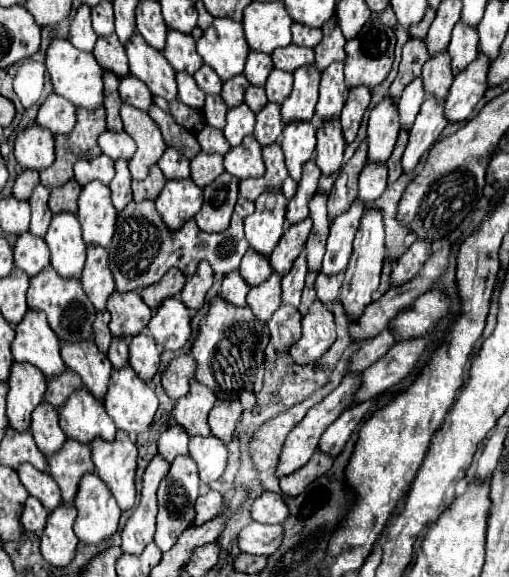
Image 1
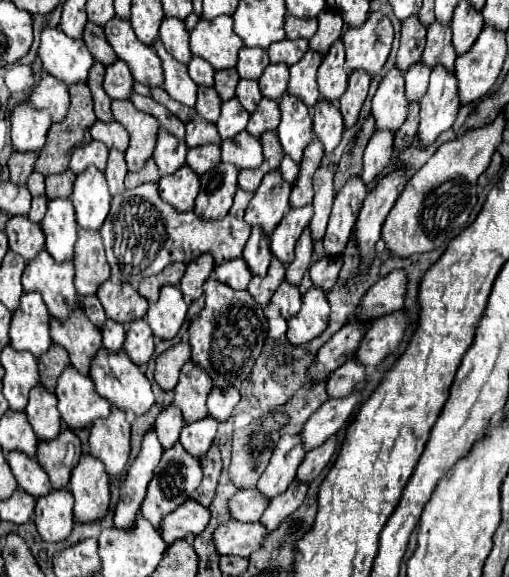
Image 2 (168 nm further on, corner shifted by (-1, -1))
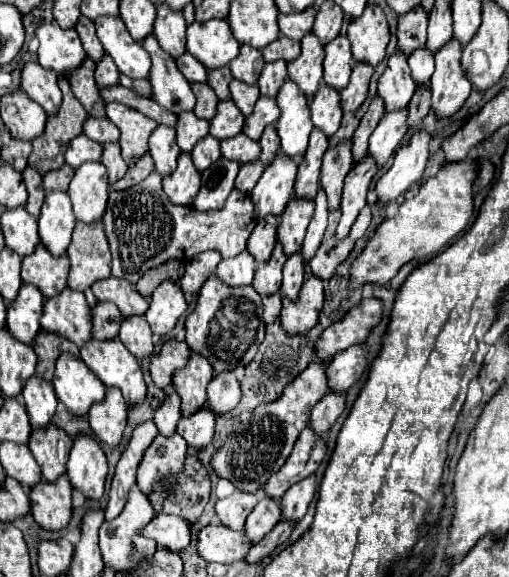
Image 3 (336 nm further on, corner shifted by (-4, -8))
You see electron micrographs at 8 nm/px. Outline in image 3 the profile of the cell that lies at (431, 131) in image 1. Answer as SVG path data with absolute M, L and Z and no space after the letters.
M456 40L448 42L436 54L436 72L430 80L432 88L432 106L430 110L436 114L438 120L452 118L468 100L472 86L460 66L462 48Z

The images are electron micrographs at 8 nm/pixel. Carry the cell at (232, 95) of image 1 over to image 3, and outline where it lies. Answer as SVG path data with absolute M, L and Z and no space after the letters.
M228 66L218 68L218 70L212 70L208 74L208 84L212 86L212 90L216 92L216 96L220 100L230 100L230 88L228 88L228 84L230 84L232 78L234 76L232 76L232 72L230 72Z

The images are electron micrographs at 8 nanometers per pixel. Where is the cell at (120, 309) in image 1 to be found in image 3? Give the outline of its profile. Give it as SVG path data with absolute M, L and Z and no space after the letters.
M106 278L102 282L96 282L92 286L94 296L100 302L114 302L122 314L122 318L128 316L140 316L148 308L148 302L130 286L128 282L122 282L122 278Z

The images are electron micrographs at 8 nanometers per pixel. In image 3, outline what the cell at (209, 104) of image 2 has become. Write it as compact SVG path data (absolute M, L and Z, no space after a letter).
M192 84L192 90L196 94L196 108L194 114L198 118L204 120L212 120L216 114L216 106L218 106L218 96L214 94L214 90L210 90L208 84Z

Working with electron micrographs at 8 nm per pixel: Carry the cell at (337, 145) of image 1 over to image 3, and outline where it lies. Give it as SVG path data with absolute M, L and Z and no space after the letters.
M322 84L318 94L314 94L310 102L310 112L314 126L322 130L328 138L332 138L342 124L340 94L336 90L330 90L326 84Z

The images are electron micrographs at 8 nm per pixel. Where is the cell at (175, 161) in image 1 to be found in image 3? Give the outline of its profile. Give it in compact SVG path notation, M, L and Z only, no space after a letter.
M158 126L150 136L150 154L156 164L156 172L160 176L168 176L174 172L178 156L182 154L176 144L176 134L168 126Z

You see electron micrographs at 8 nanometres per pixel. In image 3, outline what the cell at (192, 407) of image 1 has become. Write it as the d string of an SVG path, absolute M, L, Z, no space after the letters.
M192 354L188 364L178 370L172 378L172 384L182 398L182 414L192 416L206 404L206 388L214 378L212 366L200 354Z

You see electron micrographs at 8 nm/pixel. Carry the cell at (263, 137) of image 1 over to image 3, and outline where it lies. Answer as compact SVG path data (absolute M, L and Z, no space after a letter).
M260 96L254 106L254 112L246 118L242 132L252 140L260 140L264 128L268 124L276 124L278 118L280 118L280 108L276 106L276 100Z

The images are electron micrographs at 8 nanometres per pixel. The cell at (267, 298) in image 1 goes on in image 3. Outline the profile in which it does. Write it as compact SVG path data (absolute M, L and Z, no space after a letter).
M278 242L276 248L274 248L274 252L272 252L270 262L266 266L258 266L256 276L254 276L254 282L252 282L252 288L260 296L272 296L272 294L276 294L280 290L284 262L286 262L286 256L284 256L282 246Z

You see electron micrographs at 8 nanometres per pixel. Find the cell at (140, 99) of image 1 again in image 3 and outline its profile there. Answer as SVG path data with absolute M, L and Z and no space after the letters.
M104 54L104 58L100 62L96 62L96 84L100 88L110 88L110 86L118 84L118 78L120 78L120 72L118 72L114 60L108 54Z

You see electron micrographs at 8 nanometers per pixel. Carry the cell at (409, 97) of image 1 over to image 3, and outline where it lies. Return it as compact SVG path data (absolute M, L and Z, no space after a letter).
M418 48L414 50L414 54L408 56L408 64L416 86L428 86L434 74L434 56L426 48Z

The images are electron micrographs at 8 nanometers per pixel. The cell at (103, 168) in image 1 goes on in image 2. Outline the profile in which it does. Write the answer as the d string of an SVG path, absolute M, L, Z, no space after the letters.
M89 141L81 147L77 147L73 153L71 153L71 163L69 163L69 169L73 173L81 173L87 165L95 165L97 169L105 169L107 165L107 153L109 149L105 147L105 143L99 143L99 141Z

